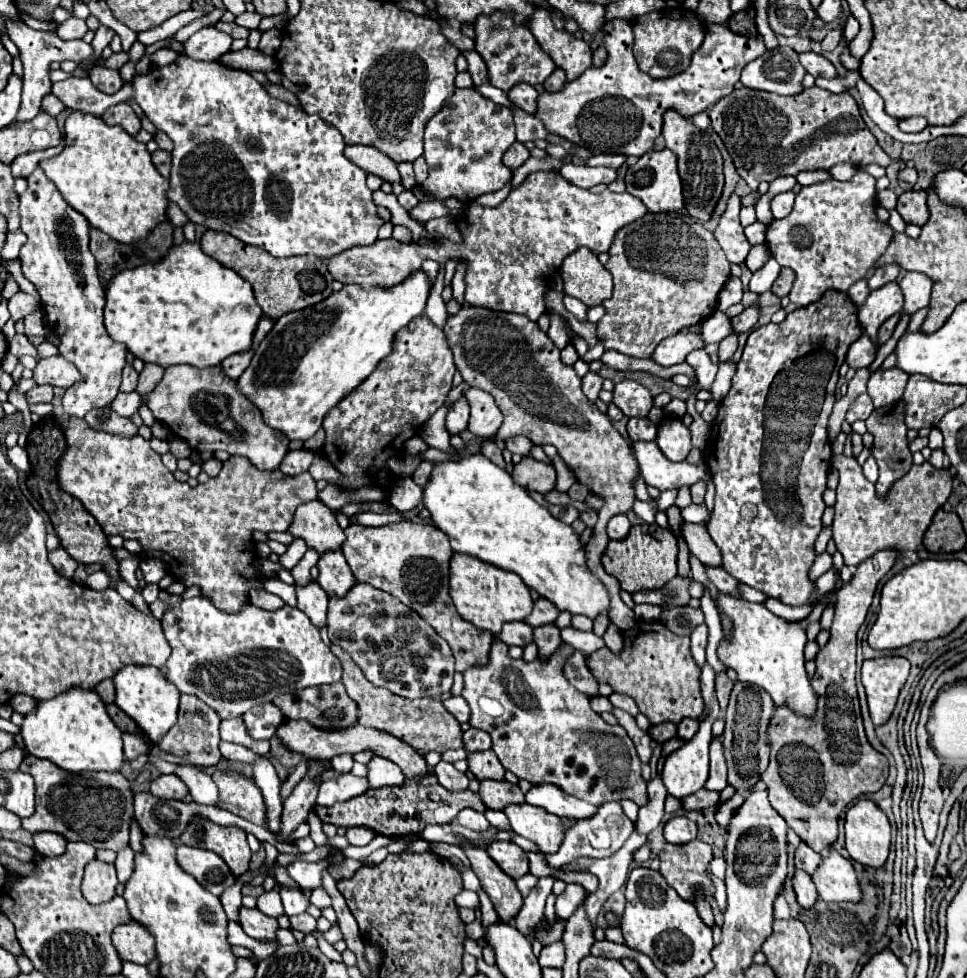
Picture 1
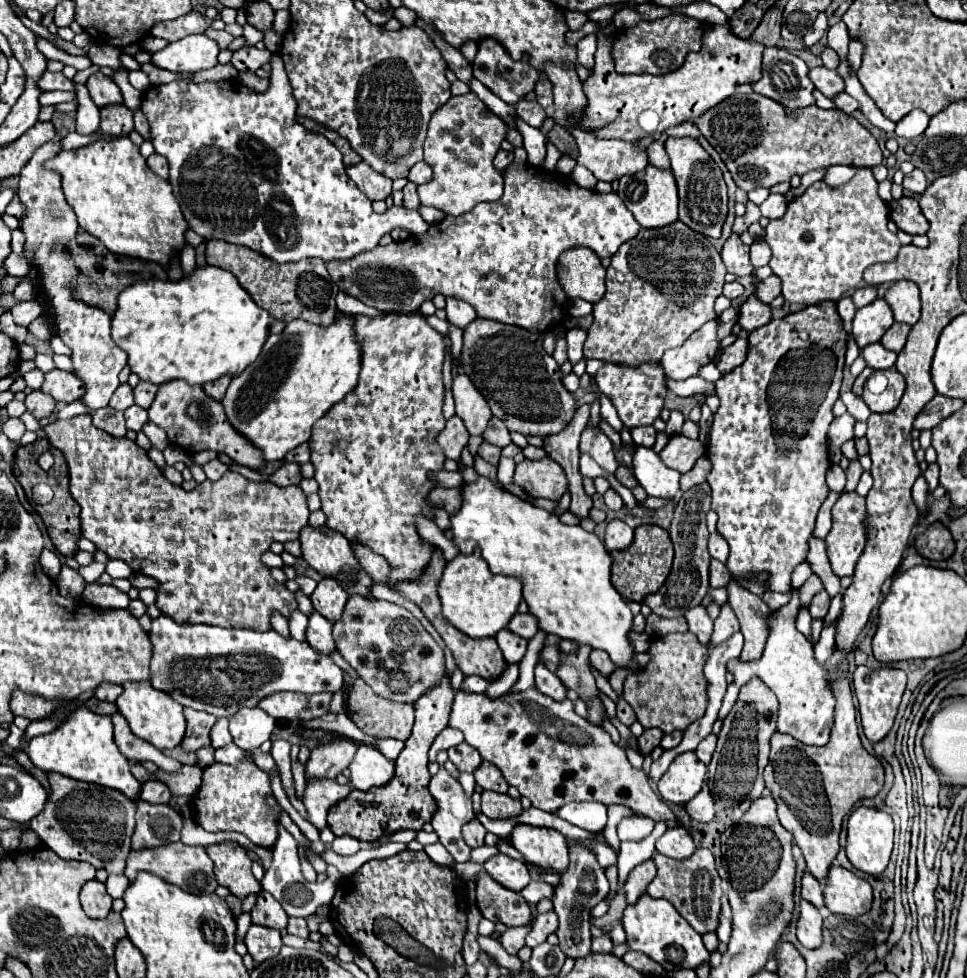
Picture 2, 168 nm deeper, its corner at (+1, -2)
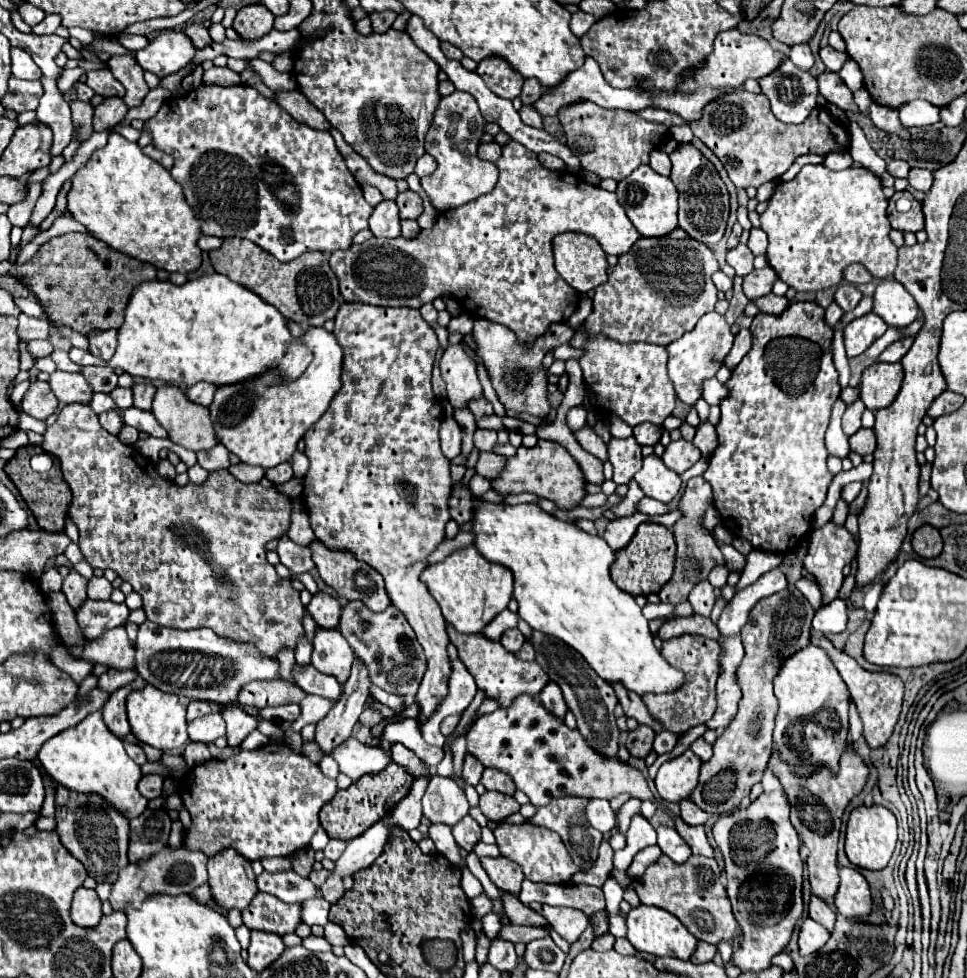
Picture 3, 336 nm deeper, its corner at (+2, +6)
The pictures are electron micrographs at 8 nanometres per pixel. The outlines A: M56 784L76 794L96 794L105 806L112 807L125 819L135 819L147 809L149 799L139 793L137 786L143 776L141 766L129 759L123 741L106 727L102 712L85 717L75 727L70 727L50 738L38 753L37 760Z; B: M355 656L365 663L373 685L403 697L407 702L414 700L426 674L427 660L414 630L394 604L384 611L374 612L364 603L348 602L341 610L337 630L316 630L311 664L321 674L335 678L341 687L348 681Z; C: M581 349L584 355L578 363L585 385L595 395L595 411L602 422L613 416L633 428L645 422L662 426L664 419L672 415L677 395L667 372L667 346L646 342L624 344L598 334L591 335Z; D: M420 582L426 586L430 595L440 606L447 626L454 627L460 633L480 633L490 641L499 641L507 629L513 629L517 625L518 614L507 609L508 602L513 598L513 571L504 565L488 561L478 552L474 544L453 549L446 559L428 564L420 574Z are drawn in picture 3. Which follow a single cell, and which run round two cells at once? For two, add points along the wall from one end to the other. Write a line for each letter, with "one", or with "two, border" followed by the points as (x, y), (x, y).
A: one
B: two, border (336, 630), (345, 639), (355, 655)
C: one
D: two, border (506, 608), (499, 612), (479, 632)

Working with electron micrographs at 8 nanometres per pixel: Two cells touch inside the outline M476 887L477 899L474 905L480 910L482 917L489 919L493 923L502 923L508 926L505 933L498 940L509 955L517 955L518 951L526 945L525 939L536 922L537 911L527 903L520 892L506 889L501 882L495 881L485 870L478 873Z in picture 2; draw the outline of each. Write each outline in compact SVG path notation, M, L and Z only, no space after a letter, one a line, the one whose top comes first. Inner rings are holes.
M485 870L478 873L476 887L477 899L474 905L482 917L508 928L530 923L534 907L527 903L520 892L506 889Z
M533 909L529 924L507 928L505 933L500 936L498 940L509 955L517 955L518 951L526 945L525 939L532 930L537 915L537 911Z

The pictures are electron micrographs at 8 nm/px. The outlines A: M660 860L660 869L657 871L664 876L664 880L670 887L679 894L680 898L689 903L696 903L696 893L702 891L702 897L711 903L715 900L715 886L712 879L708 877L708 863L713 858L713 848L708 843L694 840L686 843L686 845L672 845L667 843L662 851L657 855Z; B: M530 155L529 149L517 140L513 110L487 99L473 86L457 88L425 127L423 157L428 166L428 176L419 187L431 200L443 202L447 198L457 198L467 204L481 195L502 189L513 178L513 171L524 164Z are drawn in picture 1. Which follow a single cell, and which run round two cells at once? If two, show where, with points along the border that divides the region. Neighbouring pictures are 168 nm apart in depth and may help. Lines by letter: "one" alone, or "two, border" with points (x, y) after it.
A: one
B: two, border (516, 139), (501, 155), (501, 161), (512, 172)

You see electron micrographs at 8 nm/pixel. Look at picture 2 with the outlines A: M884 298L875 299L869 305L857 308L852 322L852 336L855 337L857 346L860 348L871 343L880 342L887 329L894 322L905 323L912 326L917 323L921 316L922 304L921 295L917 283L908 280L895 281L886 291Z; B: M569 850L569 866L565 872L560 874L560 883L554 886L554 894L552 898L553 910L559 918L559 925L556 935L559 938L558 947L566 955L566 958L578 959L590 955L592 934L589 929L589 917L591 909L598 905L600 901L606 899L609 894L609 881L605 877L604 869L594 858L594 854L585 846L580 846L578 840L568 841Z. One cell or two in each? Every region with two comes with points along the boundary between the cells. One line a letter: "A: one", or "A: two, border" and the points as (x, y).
A: two, border (884, 298), (892, 311), (895, 321)
B: one

